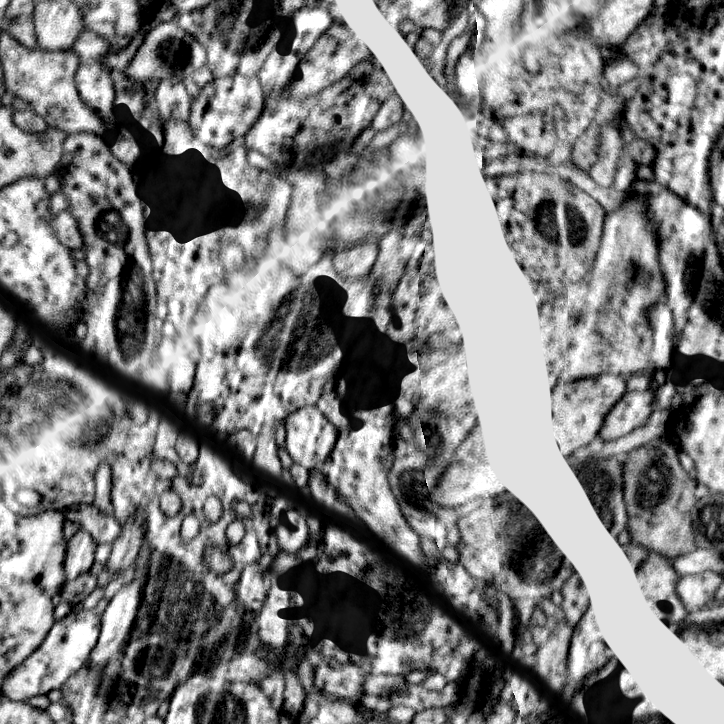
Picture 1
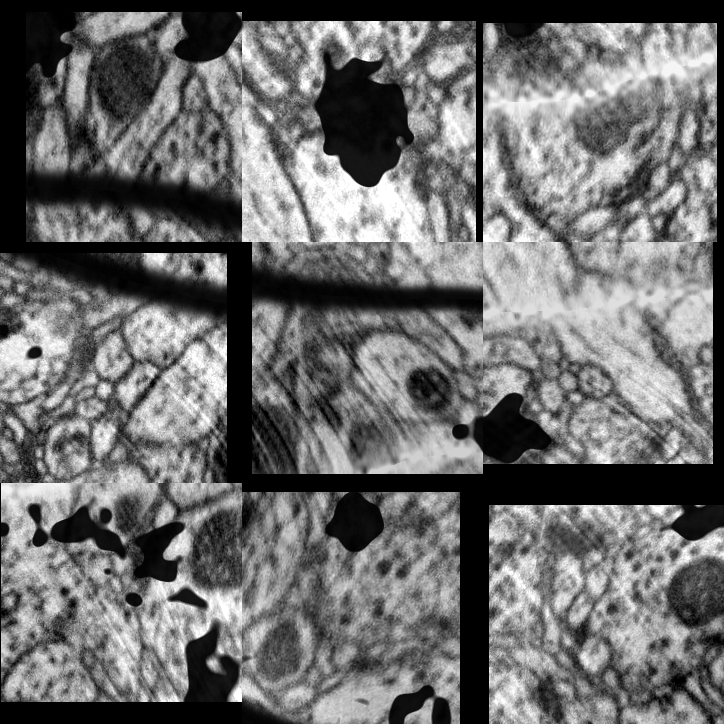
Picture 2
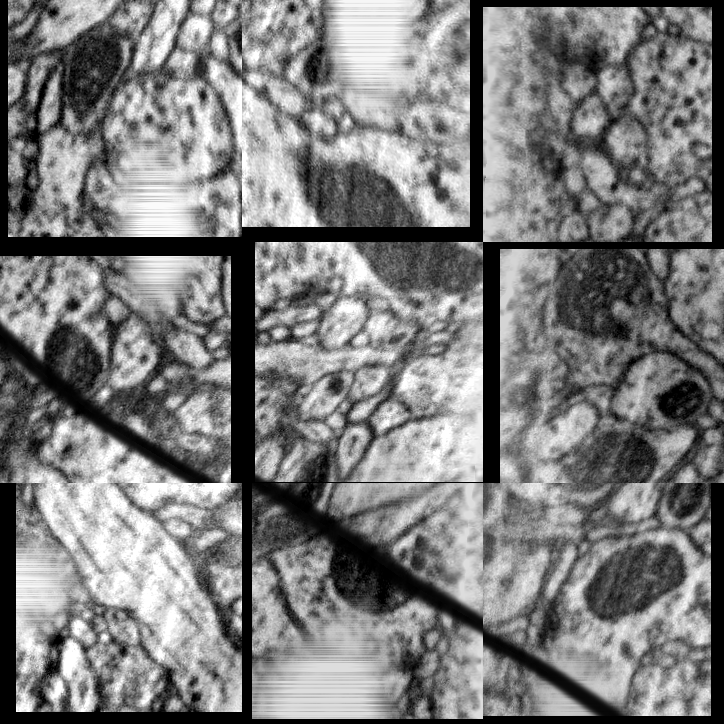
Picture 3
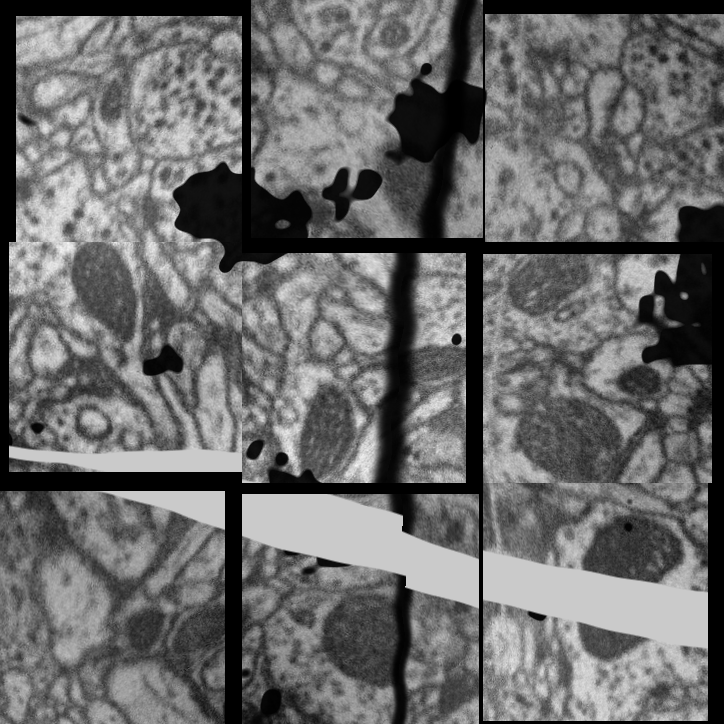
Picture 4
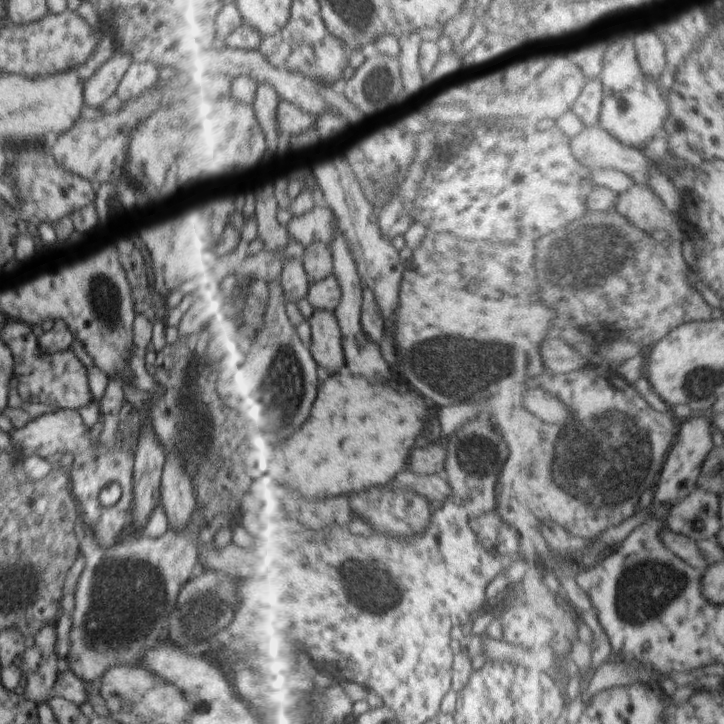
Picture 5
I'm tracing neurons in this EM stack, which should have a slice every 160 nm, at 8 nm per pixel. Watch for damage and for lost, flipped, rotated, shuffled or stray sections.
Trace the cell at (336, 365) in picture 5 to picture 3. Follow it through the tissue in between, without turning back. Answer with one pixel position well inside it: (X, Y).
(353, 443)

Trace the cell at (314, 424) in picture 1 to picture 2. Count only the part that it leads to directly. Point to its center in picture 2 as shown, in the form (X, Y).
(162, 330)

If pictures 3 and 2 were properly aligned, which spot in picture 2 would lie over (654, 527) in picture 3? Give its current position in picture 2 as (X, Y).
(232, 491)

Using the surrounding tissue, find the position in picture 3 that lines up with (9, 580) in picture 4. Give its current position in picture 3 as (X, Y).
(35, 521)

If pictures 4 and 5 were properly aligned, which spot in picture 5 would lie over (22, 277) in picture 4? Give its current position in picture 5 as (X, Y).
(34, 305)

